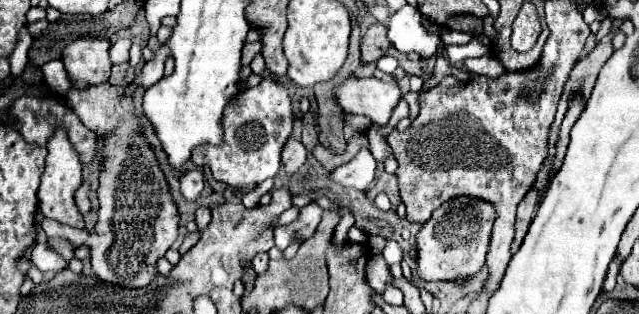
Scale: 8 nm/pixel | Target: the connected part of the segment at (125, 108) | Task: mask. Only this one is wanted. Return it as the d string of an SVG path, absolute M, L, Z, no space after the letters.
M159 47L153 61L147 61L137 77L135 85L115 87L109 83L99 83L91 89L73 89L67 93L67 105L79 115L79 119L93 129L99 137L107 135L103 145L103 171L99 185L99 221L93 233L73 229L69 225L61 225L55 221L43 221L43 231L47 239L63 237L75 247L89 245L91 247L91 265L95 275L111 285L121 285L129 289L147 287L153 279L157 279L157 261L165 255L165 251L177 239L177 207L171 201L165 177L157 165L155 153L149 143L141 137L143 119L135 117L131 107L133 89L143 83L143 87L151 87L163 77L163 63L169 57L167 47Z

